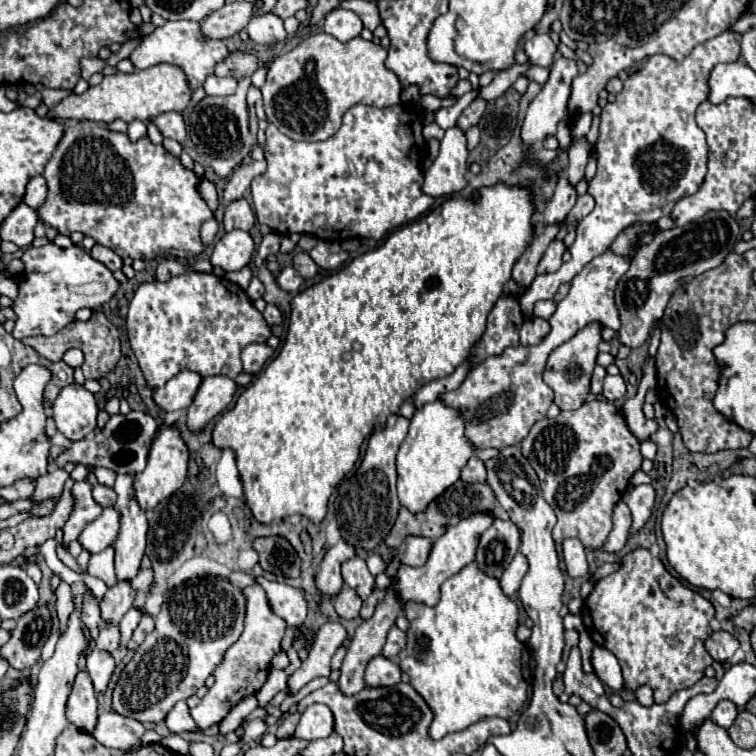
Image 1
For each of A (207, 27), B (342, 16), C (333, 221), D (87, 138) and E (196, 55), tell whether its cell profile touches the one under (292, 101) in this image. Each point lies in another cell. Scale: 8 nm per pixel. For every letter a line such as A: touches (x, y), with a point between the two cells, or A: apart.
A: apart
B: touches (337, 38)
C: touches (338, 127)
D: apart
E: apart

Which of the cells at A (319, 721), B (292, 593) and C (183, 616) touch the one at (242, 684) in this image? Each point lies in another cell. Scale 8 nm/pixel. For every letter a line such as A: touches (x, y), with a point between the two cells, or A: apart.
A: apart
B: touches (269, 604)
C: touches (239, 636)

